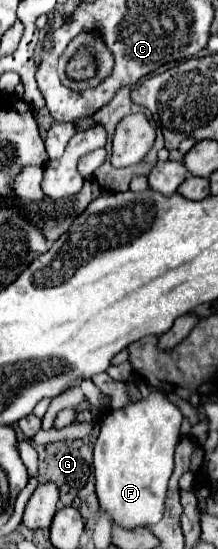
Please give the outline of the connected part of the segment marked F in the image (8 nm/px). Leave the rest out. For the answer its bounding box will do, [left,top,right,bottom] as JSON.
[94,393,182,529]

